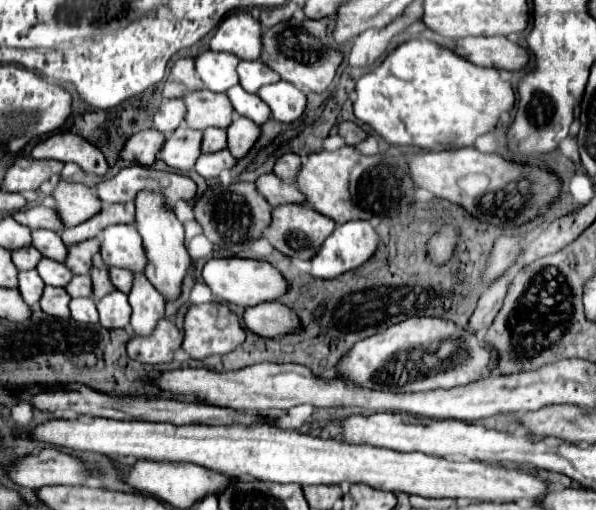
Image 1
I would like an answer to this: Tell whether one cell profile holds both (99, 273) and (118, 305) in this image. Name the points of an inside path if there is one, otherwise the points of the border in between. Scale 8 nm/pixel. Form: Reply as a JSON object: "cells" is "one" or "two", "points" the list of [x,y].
{"cells":"two","points":[[97,303],[98,300],[100,300],[100,298],[104,298],[106,294],[111,294],[112,292],[115,292],[117,289]]}

